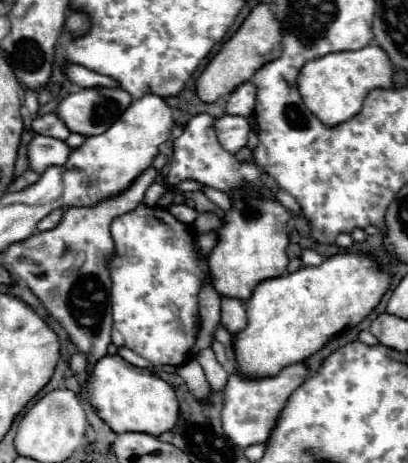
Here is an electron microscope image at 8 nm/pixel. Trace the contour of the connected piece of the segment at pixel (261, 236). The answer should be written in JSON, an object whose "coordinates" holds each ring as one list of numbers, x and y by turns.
{"coordinates":[[233,190,231,196,231,210,225,216,225,224,217,230,219,242,211,250,207,264,213,278,213,288,219,296,245,302,251,298,259,282,287,274,287,222,291,220,291,214,277,200,267,200,251,190]]}

